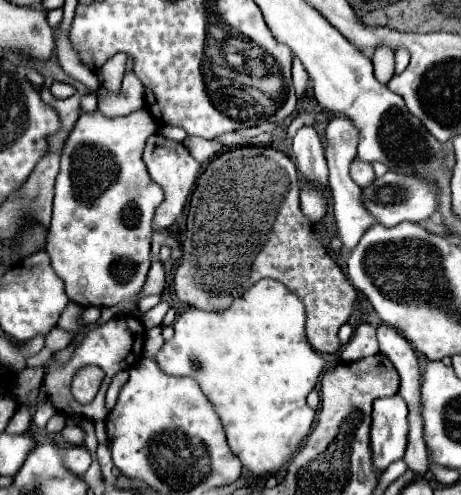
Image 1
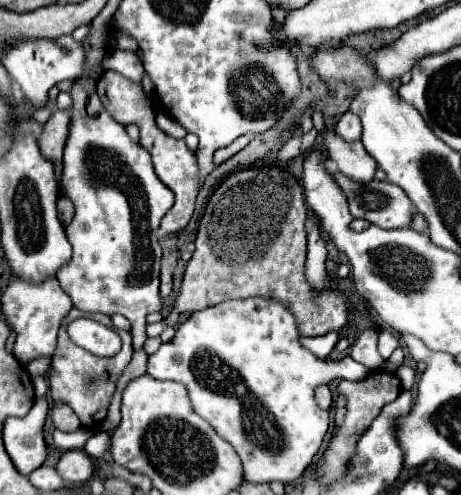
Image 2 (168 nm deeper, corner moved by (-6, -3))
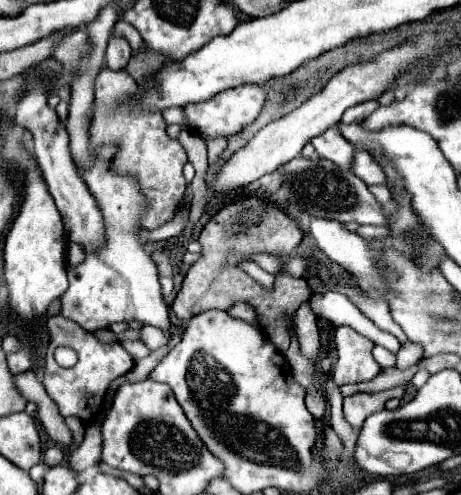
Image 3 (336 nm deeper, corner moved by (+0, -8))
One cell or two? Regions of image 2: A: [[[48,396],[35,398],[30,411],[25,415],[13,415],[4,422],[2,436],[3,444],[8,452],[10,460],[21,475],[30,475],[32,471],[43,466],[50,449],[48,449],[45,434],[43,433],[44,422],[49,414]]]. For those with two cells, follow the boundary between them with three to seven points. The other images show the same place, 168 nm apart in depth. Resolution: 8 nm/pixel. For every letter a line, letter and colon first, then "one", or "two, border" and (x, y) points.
A: one

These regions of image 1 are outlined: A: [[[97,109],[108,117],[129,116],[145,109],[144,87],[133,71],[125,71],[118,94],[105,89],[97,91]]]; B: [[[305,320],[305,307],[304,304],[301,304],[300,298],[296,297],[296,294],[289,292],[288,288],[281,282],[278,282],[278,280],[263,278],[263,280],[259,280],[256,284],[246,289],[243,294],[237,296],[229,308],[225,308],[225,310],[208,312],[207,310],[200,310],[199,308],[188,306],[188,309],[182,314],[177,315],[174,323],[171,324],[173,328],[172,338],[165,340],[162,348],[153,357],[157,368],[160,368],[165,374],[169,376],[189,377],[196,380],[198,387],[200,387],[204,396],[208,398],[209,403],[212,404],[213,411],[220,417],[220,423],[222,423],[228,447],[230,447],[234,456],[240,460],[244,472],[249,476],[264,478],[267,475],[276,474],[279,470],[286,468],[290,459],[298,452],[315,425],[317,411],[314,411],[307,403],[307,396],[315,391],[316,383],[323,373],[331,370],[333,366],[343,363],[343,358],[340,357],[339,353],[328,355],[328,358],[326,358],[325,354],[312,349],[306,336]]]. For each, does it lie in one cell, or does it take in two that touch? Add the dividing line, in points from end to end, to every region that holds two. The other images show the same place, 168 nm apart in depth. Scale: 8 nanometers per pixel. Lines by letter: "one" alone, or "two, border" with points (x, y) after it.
A: one
B: one

